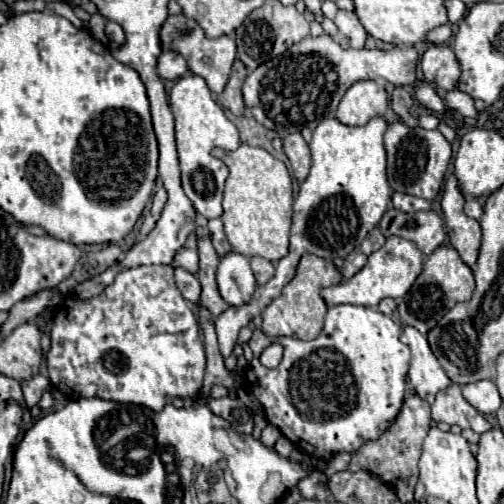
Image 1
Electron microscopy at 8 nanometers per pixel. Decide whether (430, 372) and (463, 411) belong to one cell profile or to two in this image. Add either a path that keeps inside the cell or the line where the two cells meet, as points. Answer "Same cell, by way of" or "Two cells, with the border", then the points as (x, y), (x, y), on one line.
Two cells, with the border (431, 404), (433, 404), (433, 400), (435, 400), (436, 395), (440, 391), (443, 391), (446, 387), (452, 385), (452, 383)

